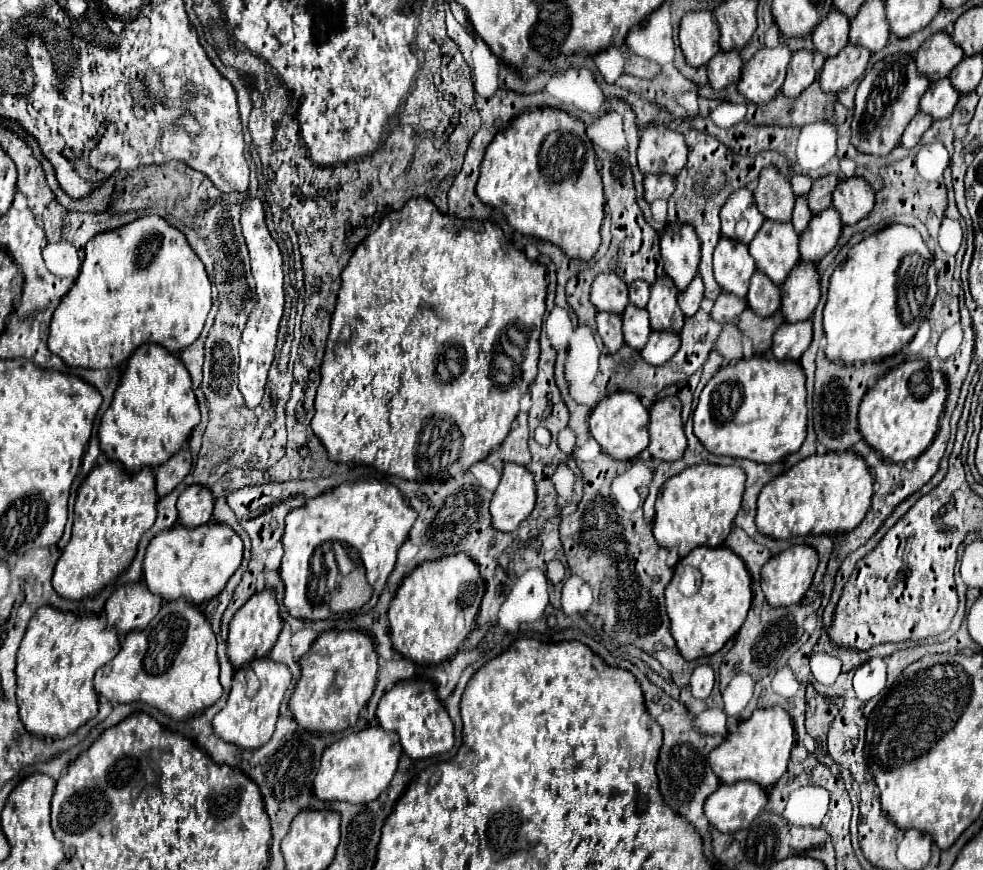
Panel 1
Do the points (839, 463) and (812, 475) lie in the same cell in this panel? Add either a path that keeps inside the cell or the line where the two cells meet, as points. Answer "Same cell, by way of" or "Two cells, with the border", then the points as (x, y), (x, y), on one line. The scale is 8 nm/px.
Same cell, by way of (829, 458), (820, 479)

